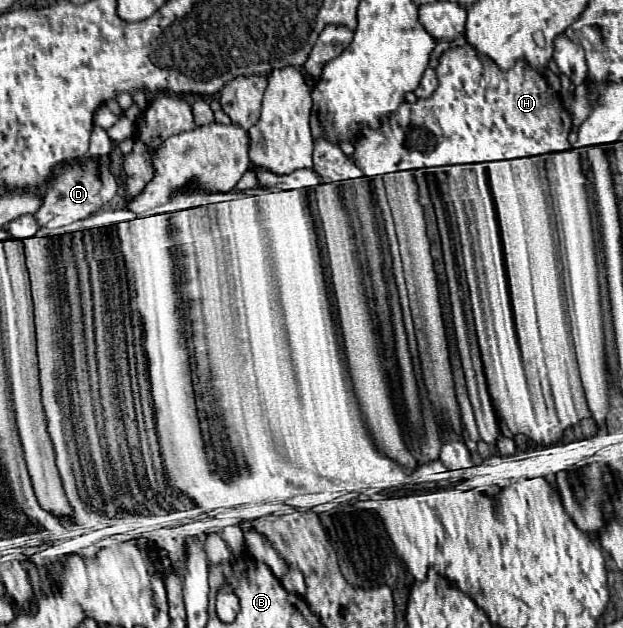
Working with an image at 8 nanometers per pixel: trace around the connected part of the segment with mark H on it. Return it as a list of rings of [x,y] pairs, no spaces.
[[[465,44],[449,48],[439,58],[435,72],[439,86],[427,100],[417,100],[415,104],[403,102],[397,112],[383,120],[379,130],[363,130],[363,138],[355,142],[353,162],[365,172],[365,176],[425,167],[509,160],[571,148],[567,140],[571,132],[571,115],[563,107],[561,98],[555,98],[555,92],[547,86],[543,74],[527,68],[523,62],[517,62],[511,70],[503,72],[491,58]]]

